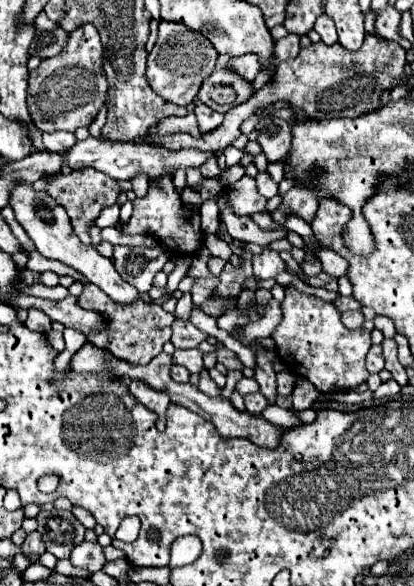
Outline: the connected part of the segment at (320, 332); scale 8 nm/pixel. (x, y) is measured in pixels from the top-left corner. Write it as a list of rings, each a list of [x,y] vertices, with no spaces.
[[[288,285],[286,289],[286,297],[284,301],[280,303],[280,309],[282,309],[282,321],[280,325],[272,331],[272,339],[276,343],[276,353],[280,357],[280,361],[284,365],[288,365],[288,369],[296,375],[302,375],[302,377],[310,377],[310,383],[320,391],[320,393],[332,393],[332,391],[338,391],[338,389],[356,389],[358,385],[362,385],[366,379],[368,379],[368,371],[366,371],[366,353],[368,349],[372,347],[372,341],[370,341],[370,331],[364,327],[360,331],[350,331],[342,325],[340,321],[340,311],[328,303],[328,301],[322,301],[318,297],[312,297],[312,295],[306,295],[306,293],[300,293],[296,287]]]

